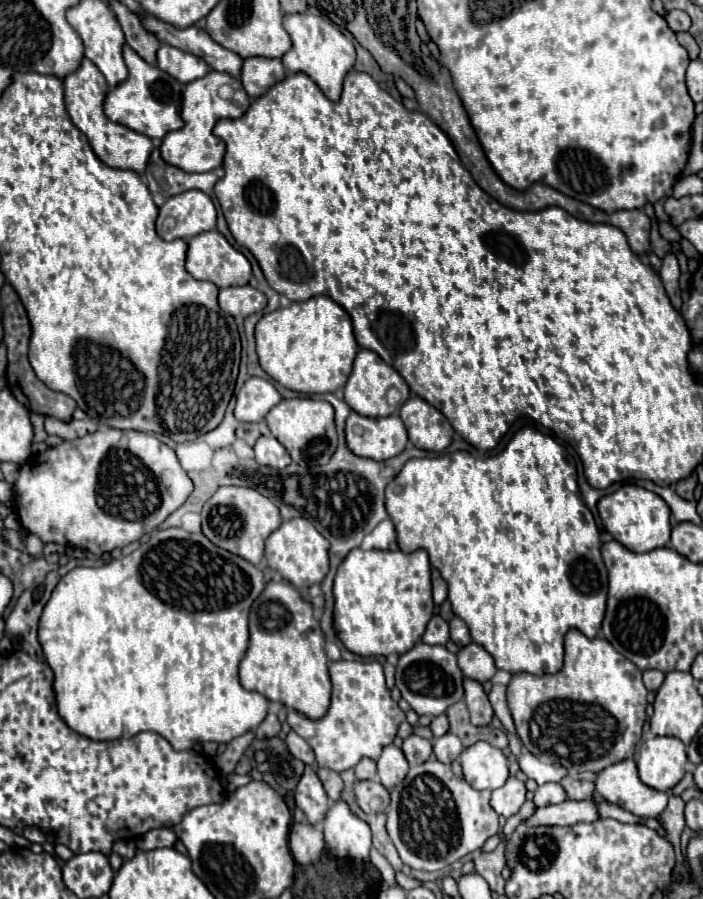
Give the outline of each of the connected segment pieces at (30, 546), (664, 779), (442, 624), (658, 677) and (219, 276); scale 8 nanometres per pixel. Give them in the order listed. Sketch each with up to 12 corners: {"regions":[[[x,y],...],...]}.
{"regions":[[[28,534],[26,550],[32,558],[42,556],[42,540],[36,534]],[[674,736],[642,742],[638,776],[656,790],[686,774],[686,746]],[[432,616],[422,636],[426,644],[450,640],[448,622]],[[644,670],[644,686],[652,692],[664,682],[660,670]],[[218,230],[188,242],[186,270],[218,288],[244,286],[250,262]]]}

